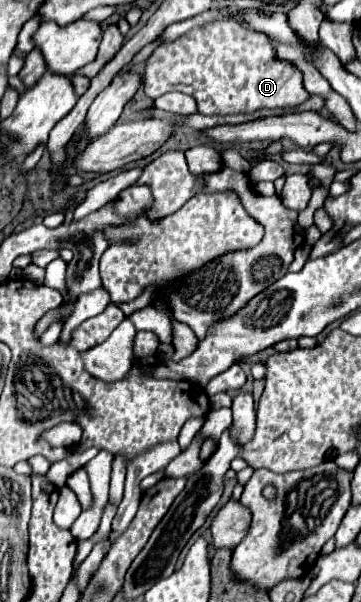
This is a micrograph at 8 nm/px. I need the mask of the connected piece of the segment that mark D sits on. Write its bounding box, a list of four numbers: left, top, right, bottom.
[143,20,309,116]

